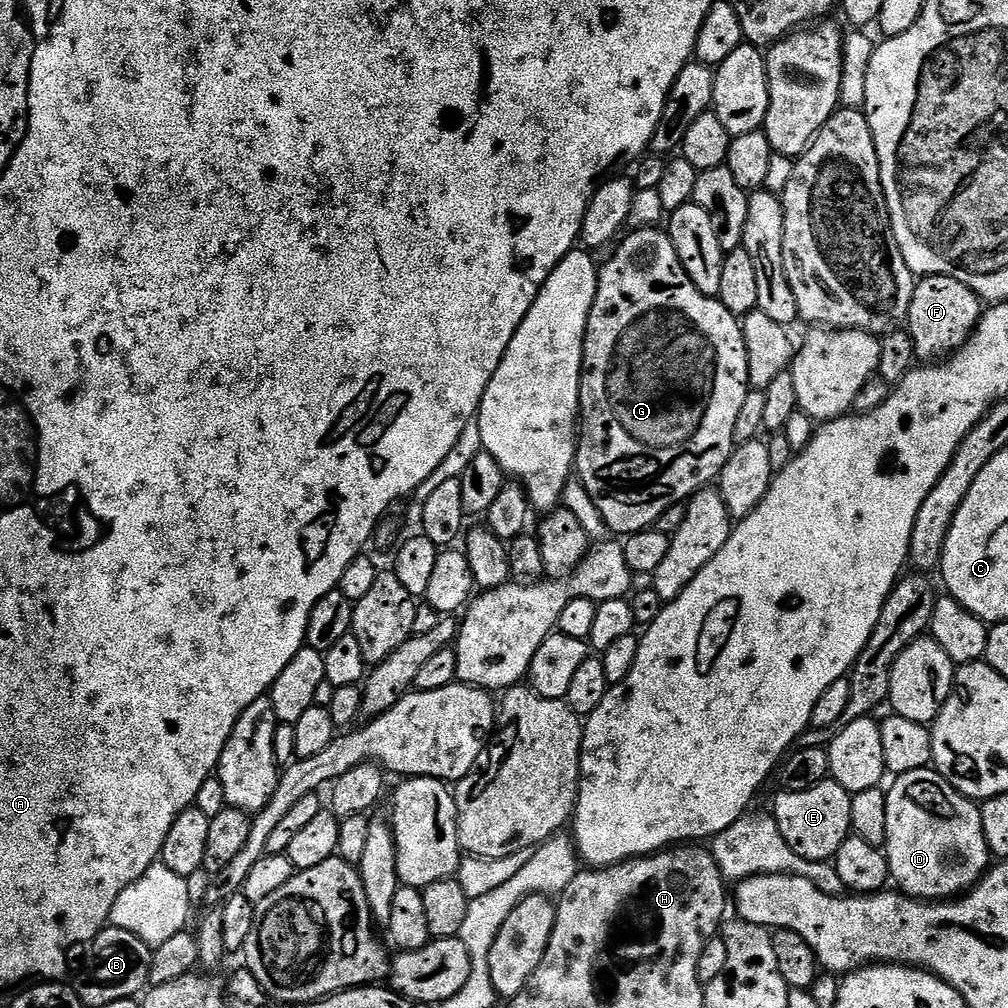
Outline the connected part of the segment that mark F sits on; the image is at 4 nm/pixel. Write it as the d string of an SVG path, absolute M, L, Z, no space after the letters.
M920 276L906 321L917 357L924 362L940 362L960 349L980 321L982 307L976 292L956 276Z

